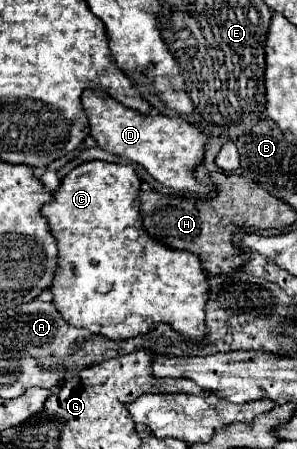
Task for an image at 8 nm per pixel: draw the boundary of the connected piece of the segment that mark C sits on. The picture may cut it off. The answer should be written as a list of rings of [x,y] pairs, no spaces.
[[[105,161],[83,163],[63,179],[61,187],[53,193],[53,201],[43,207],[43,215],[47,217],[59,247],[59,267],[51,285],[53,303],[69,325],[89,329],[91,333],[105,335],[109,339],[129,339],[141,333],[149,333],[157,323],[167,323],[183,337],[199,341],[207,335],[207,273],[201,267],[199,257],[193,253],[173,251],[149,237],[149,233],[143,229],[143,219],[139,213],[139,189],[141,179],[133,165]]]

